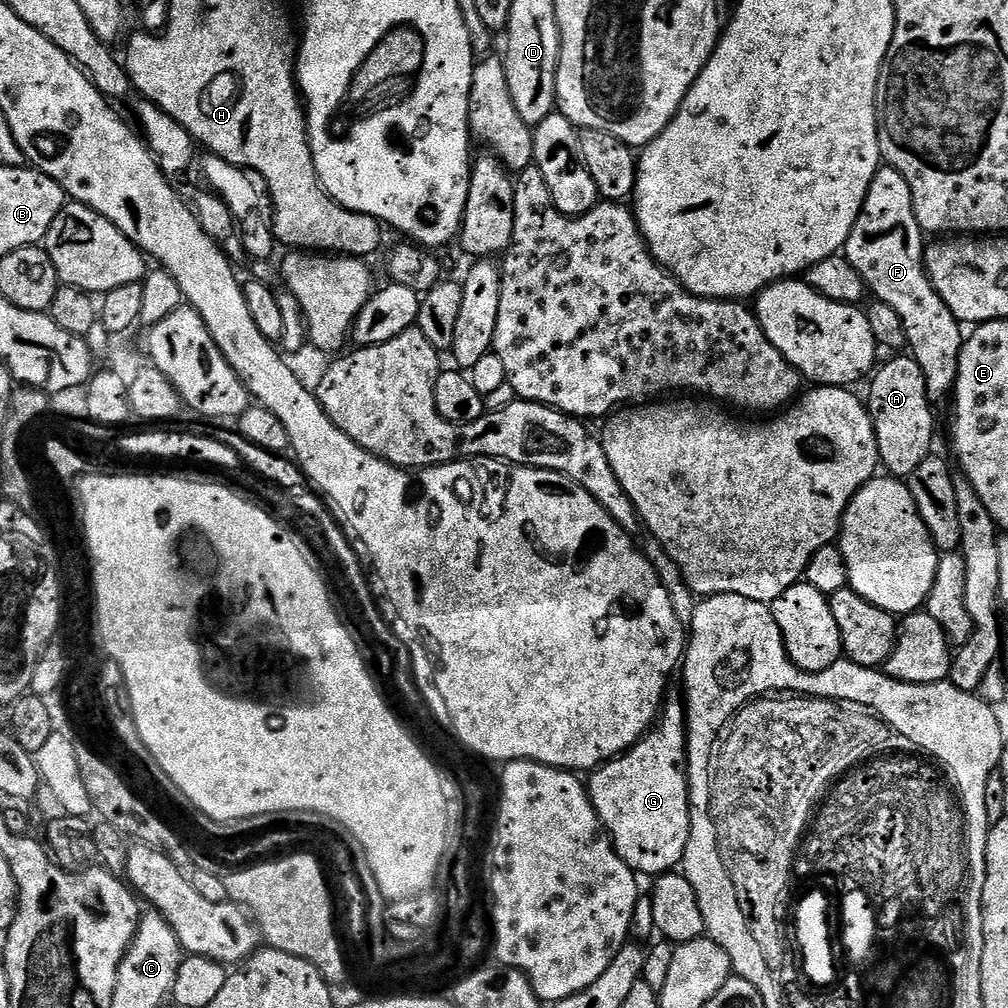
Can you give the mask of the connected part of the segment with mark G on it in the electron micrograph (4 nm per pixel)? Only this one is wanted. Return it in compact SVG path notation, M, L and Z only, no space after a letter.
M679 695L667 697L666 703L661 707L660 715L655 724L649 728L648 733L641 738L640 741L629 748L627 752L623 752L621 756L617 756L615 760L609 760L608 763L600 765L587 777L586 787L588 796L592 799L594 810L598 814L598 818L604 824L604 828L608 832L608 837L612 839L612 846L622 859L632 867L632 871L637 874L645 872L649 878L655 878L661 874L667 874L681 867L684 859L684 851L686 850L686 838L690 838L690 806L688 805L688 715L685 705L682 703Z

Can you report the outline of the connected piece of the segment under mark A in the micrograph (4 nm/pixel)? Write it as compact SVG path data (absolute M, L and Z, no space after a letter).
M896 354L893 360L888 360L879 365L875 369L874 375L871 377L871 388L868 391L868 397L866 399L866 407L869 412L872 413L872 425L876 431L876 441L878 442L878 450L880 451L880 463L893 477L896 478L907 478L911 472L918 470L918 466L922 463L925 458L933 455L934 448L932 448L932 439L936 436L936 420L932 417L932 408L934 408L933 401L928 398L928 387L926 386L926 377L922 366L918 366L918 362L912 359L911 355L908 354Z

